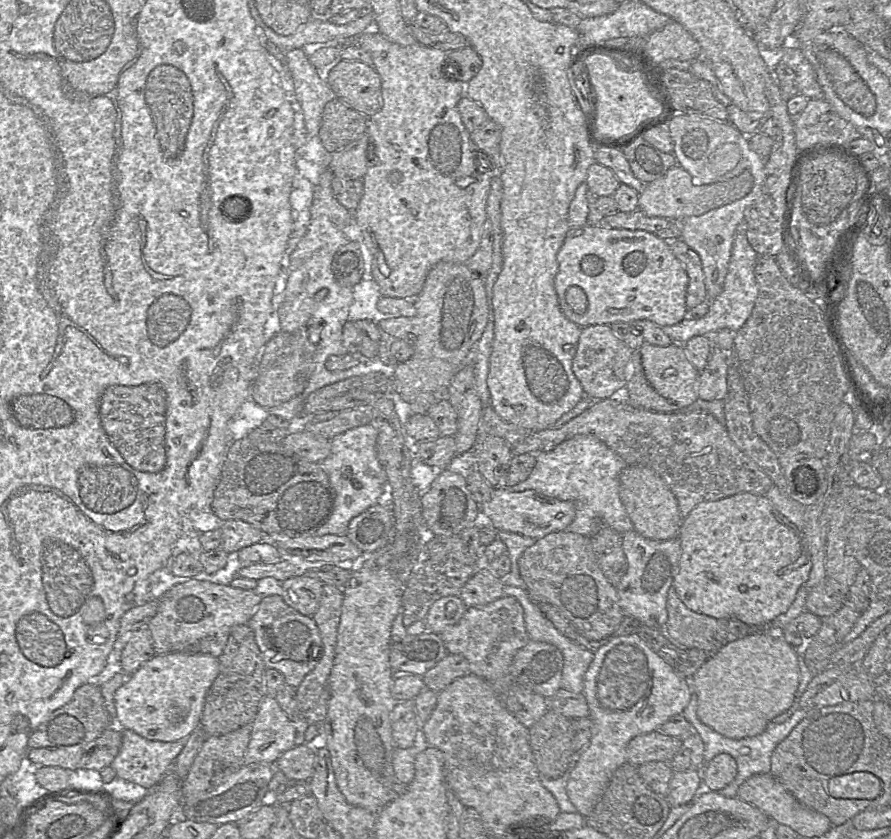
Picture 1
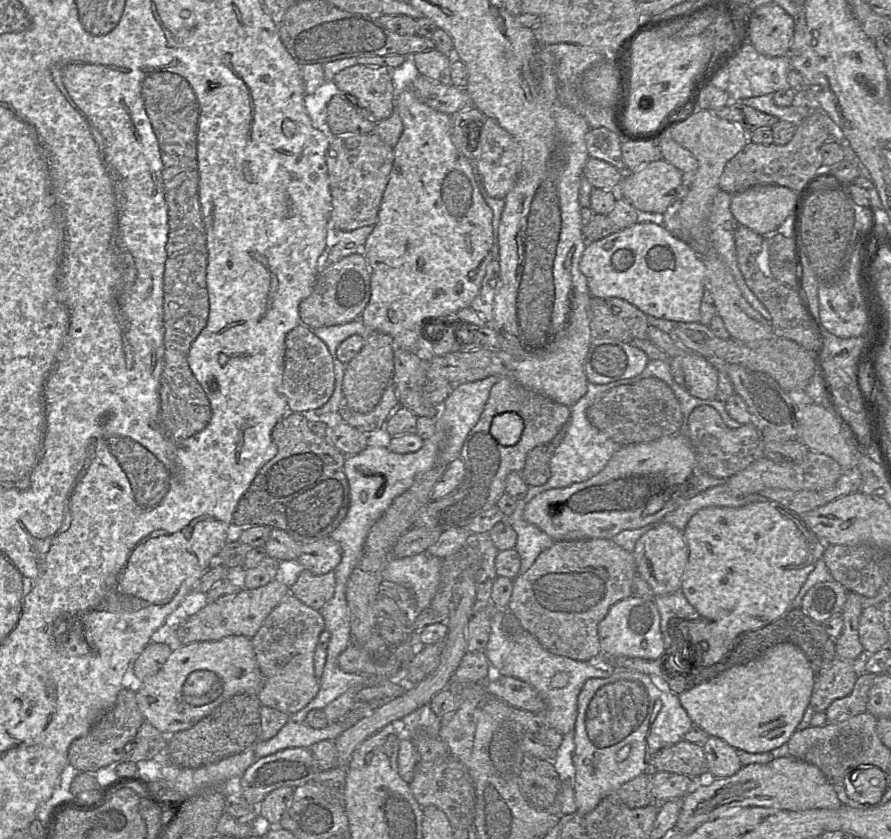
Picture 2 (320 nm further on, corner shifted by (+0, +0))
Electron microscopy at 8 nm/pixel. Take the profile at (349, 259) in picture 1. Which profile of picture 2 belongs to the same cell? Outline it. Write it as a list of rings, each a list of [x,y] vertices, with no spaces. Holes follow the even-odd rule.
[[[351,254],[321,267],[311,294],[299,305],[301,324],[310,329],[345,324],[360,318],[371,296],[370,269],[365,256]]]

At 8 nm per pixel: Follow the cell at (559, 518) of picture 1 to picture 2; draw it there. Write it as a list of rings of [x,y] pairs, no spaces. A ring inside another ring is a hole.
[[[685,433],[653,442],[622,447],[605,468],[587,481],[568,487],[546,490],[527,503],[524,518],[549,535],[555,542],[584,539],[612,539],[621,531],[657,524],[687,499],[690,479],[697,469],[695,451]]]

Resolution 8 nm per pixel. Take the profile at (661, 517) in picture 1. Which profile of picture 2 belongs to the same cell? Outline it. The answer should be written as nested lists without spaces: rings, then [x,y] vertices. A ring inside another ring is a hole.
[[[659,522],[642,535],[632,552],[637,573],[648,583],[655,596],[667,595],[681,590],[682,577],[685,572],[689,551],[683,531]]]

